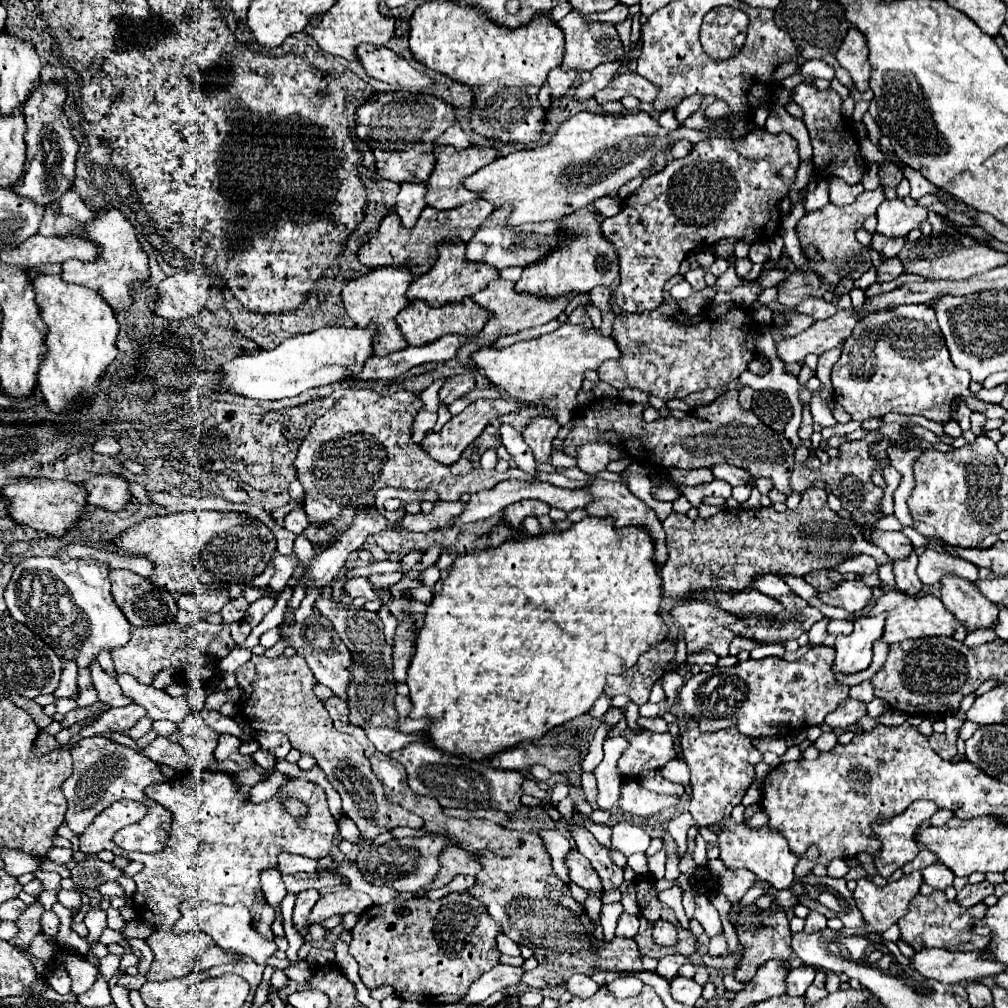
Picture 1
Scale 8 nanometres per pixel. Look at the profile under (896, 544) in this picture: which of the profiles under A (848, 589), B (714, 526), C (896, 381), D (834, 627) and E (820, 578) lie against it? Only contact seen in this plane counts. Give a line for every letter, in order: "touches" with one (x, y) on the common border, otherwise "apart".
A: apart
B: touches (879, 547)
C: apart
D: apart
E: apart

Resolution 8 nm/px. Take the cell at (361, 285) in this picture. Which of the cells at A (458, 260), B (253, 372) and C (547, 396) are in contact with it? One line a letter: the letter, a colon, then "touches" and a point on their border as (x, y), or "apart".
A: touches (407, 290)
B: touches (377, 335)
C: apart

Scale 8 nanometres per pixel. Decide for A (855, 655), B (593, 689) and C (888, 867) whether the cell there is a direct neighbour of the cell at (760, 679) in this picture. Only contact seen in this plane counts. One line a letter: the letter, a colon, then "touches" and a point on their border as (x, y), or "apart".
A: touches (834, 658)
B: apart
C: apart

